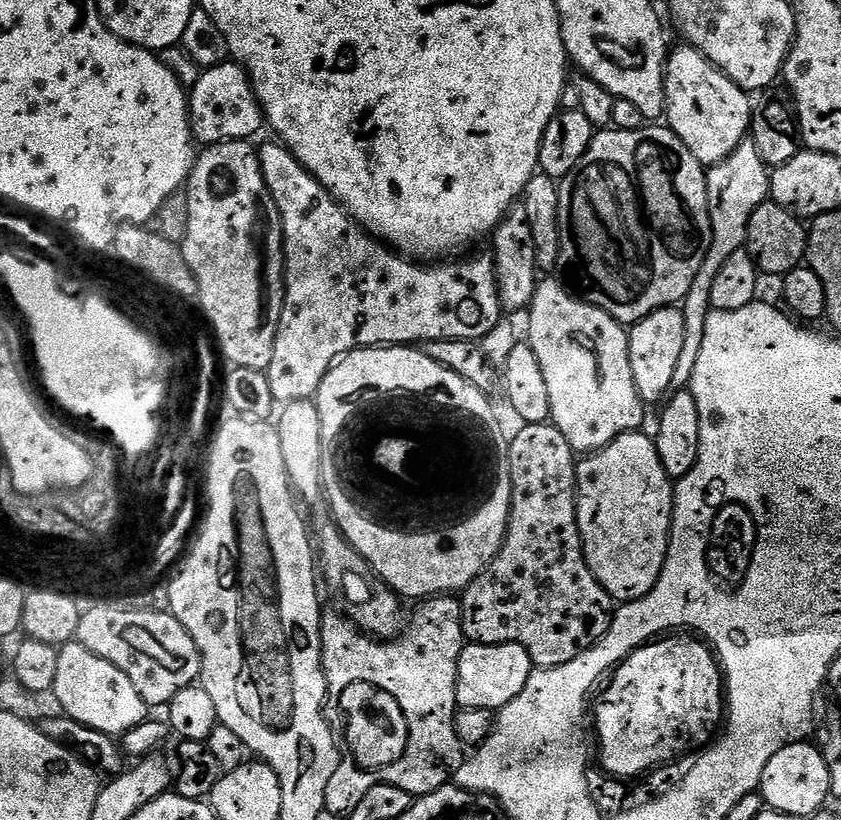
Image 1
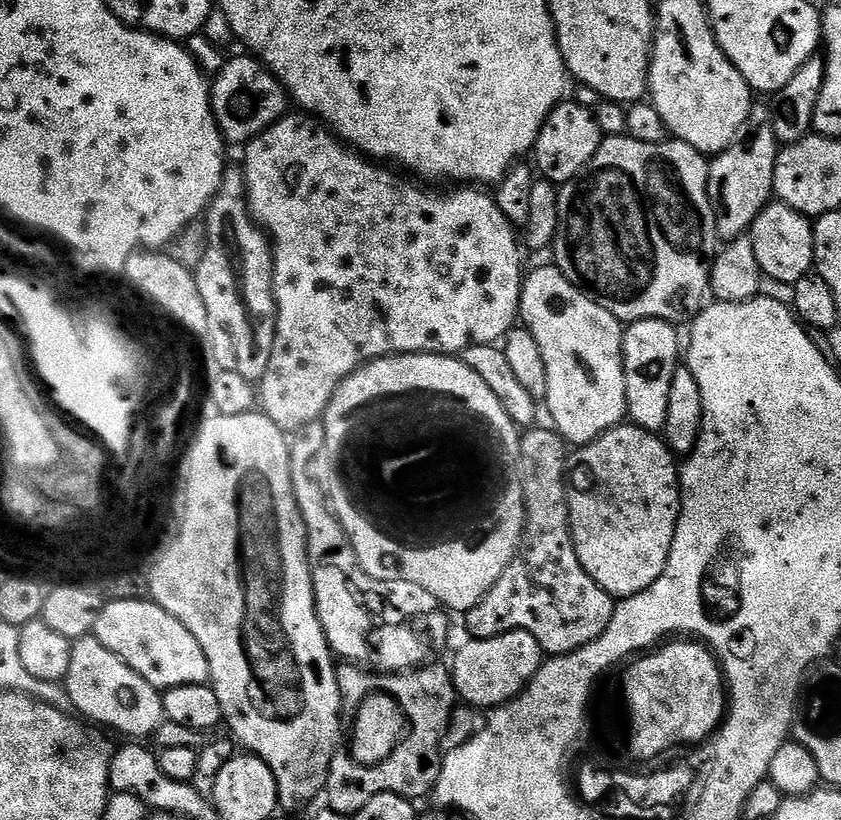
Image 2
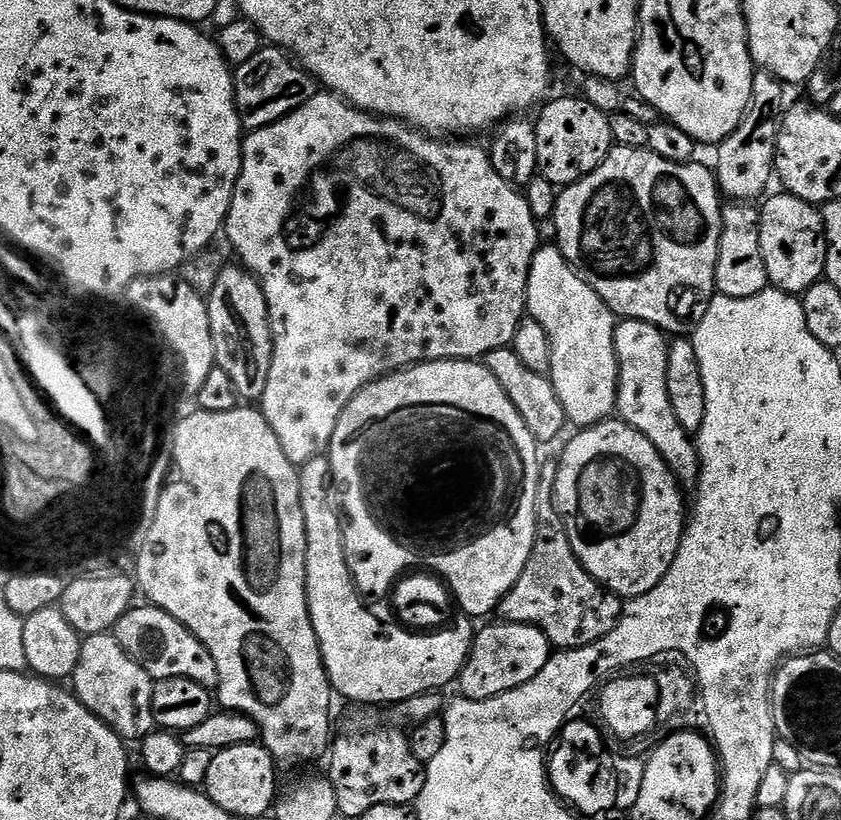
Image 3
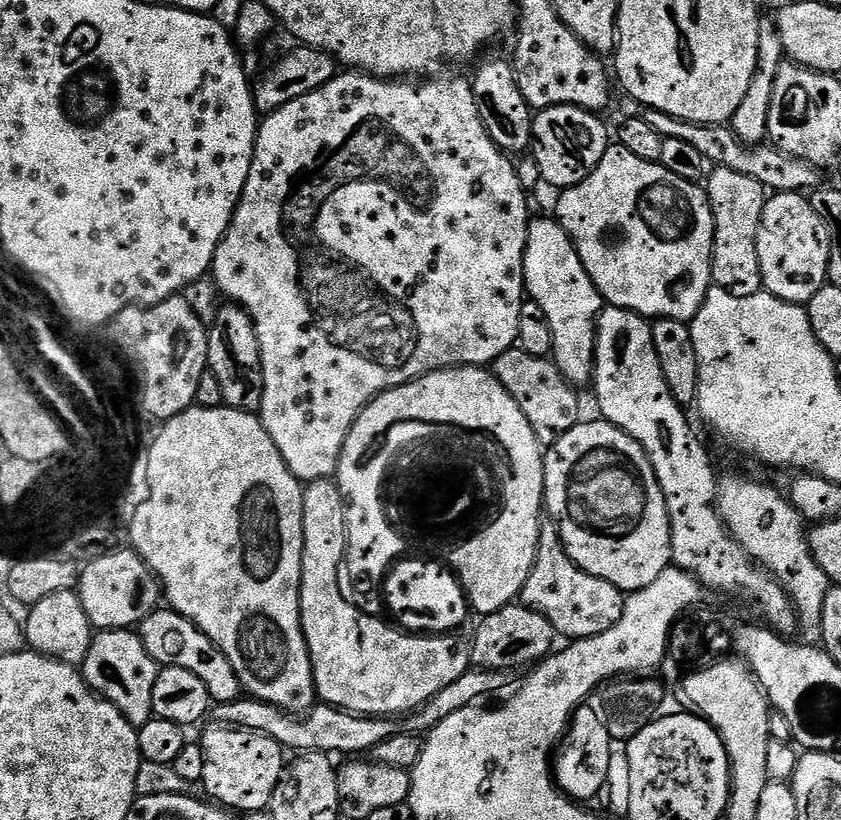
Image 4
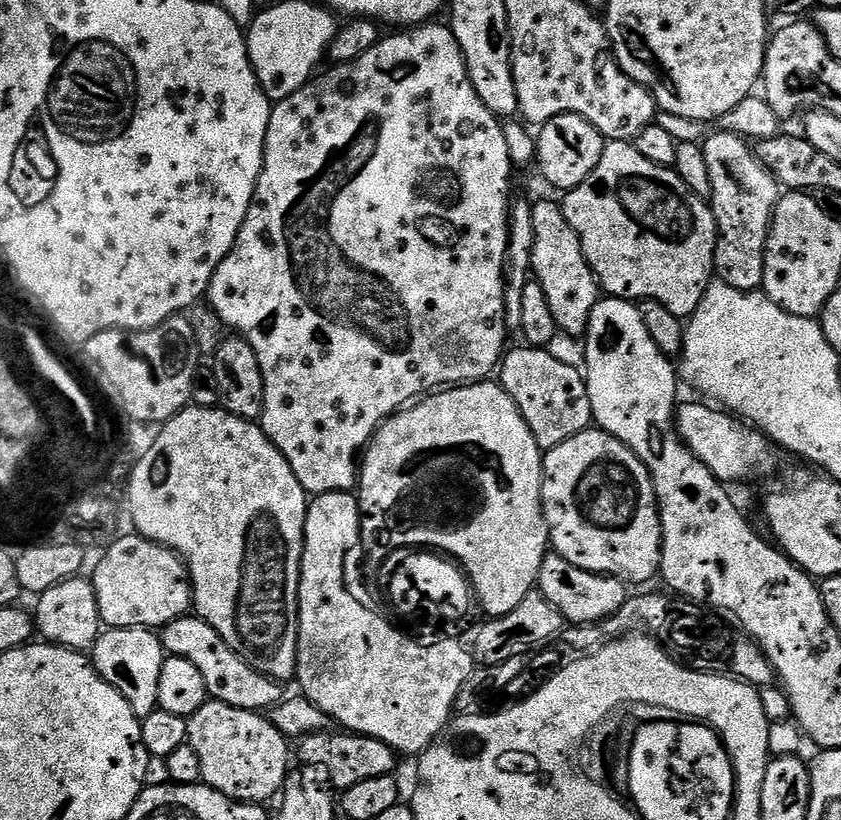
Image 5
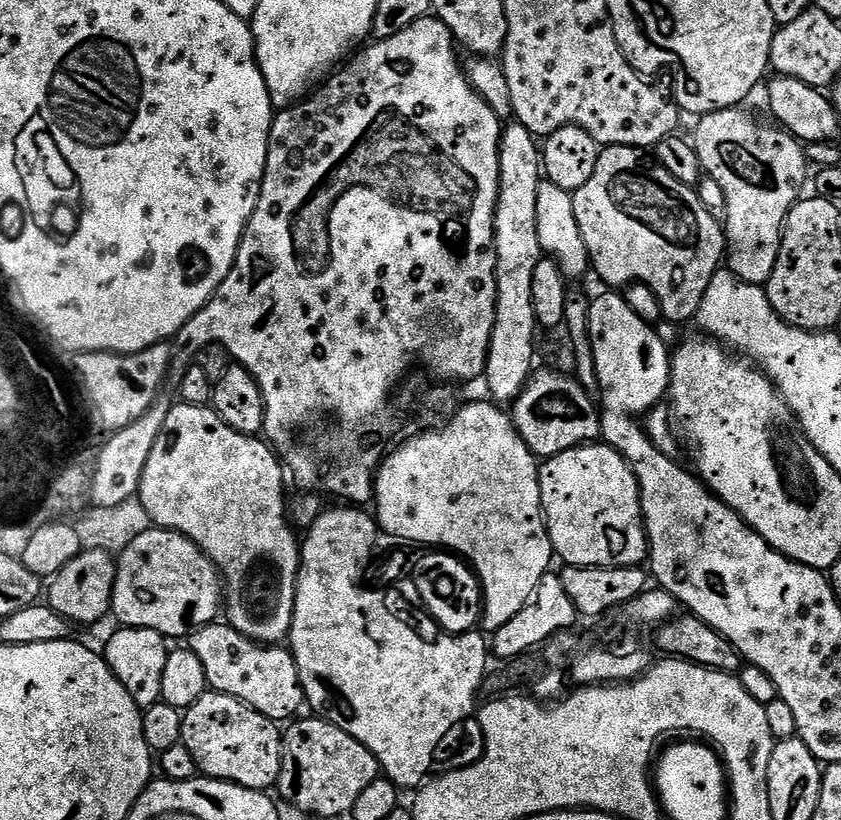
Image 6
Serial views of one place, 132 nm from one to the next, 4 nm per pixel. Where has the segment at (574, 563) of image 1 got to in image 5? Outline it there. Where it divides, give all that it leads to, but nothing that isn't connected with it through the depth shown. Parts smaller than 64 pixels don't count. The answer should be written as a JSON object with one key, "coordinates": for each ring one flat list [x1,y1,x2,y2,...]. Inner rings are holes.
{"coordinates":[[550,550,544,555,542,570,538,570,536,588,546,598,546,602,550,602,550,606,554,606,554,610,558,610,558,614,564,616,569,625,597,624,599,620,610,618,627,602,630,595,629,585,625,581,619,580,617,576,601,576,598,572,582,570,578,566,574,566,574,562,559,556,555,550]]}

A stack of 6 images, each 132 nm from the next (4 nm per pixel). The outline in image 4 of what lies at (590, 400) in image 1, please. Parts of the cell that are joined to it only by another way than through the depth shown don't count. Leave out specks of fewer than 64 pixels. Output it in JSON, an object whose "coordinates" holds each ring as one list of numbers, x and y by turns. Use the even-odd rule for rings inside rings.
{"coordinates":[[533,219,528,226,528,245,524,255,524,286,527,299,538,306,542,306,542,314,546,314,546,322,550,322,550,334,554,334,554,346,551,359,558,366,558,370,568,383,581,386,593,379,596,367,596,318,602,311,602,297,590,274,582,266,578,258,578,250,572,245,572,239,566,234,559,220]]}

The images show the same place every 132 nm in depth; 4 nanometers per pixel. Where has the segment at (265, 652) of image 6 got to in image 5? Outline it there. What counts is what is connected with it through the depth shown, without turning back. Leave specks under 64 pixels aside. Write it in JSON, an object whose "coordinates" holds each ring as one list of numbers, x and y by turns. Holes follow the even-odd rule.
{"coordinates":[[195,614,179,616,178,619,163,625,159,637,168,656,186,658,186,662,194,662,194,666,202,670,209,697,213,700,226,706,263,713,275,708,285,699,286,692,280,689,283,688,281,681,272,680,266,674,254,670,254,666,247,664,234,650,230,650,230,646,226,646,226,642,222,642,222,634,218,634,214,626,210,626]]}

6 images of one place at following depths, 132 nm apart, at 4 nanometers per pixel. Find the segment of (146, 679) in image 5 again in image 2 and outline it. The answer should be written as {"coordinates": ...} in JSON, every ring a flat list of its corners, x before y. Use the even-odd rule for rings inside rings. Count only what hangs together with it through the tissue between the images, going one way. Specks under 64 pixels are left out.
{"coordinates":[[89,634,82,637,81,640,72,641,66,687,77,713,81,717,84,715,86,719,93,720,96,724,105,724,106,727,113,728,116,732,125,732,128,735,125,737,151,737,157,726,162,723,164,705,161,693,152,688,150,682,146,682,146,678,142,678,137,672,130,670,130,666,126,666,126,662,122,662,122,658,118,658,118,654,110,654,110,650,106,650,106,646,102,646,102,642,98,642,95,635]]}

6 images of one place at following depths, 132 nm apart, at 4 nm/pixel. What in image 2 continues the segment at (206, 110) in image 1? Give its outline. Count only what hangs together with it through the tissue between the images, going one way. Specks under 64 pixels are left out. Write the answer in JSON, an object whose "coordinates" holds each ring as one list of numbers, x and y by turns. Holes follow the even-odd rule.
{"coordinates":[[251,54,236,56,225,63,221,72,211,81,212,109,225,141,229,145,247,145,258,133,276,123,285,115,290,97,280,85,280,79,261,60]]}

